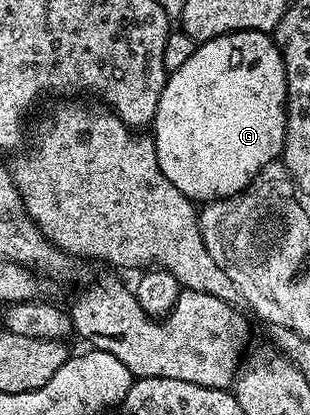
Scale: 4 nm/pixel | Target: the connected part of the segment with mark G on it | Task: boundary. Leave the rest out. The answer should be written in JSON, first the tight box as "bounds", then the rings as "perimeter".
{"bounds":[151,31,286,201],"perimeter":[[[232,31],[230,35],[220,35],[206,43],[198,43],[195,53],[191,53],[191,58],[186,63],[179,65],[179,69],[168,72],[163,93],[159,97],[159,109],[155,109],[155,117],[151,124],[151,138],[159,157],[159,169],[163,169],[163,177],[167,177],[167,181],[171,181],[171,185],[175,185],[179,193],[194,201],[226,199],[239,194],[268,163],[276,163],[282,158],[285,150],[286,93],[285,62],[276,42],[266,32]]]}

